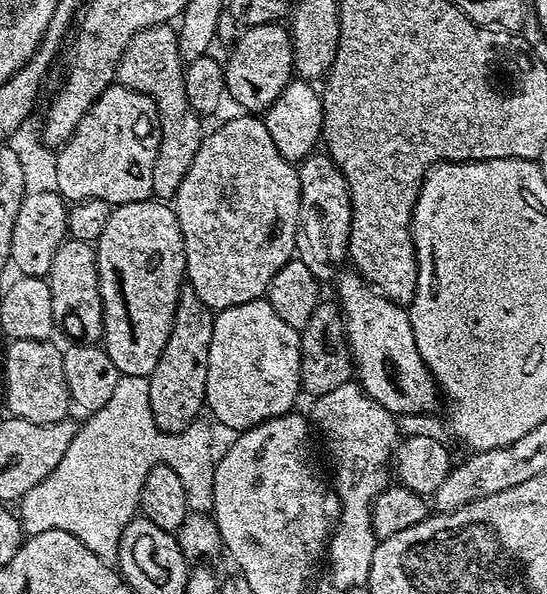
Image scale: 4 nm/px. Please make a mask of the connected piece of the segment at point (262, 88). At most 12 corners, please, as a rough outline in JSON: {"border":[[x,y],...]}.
{"border":[[279,22],[241,30],[223,64],[227,98],[263,113],[294,78]]}

